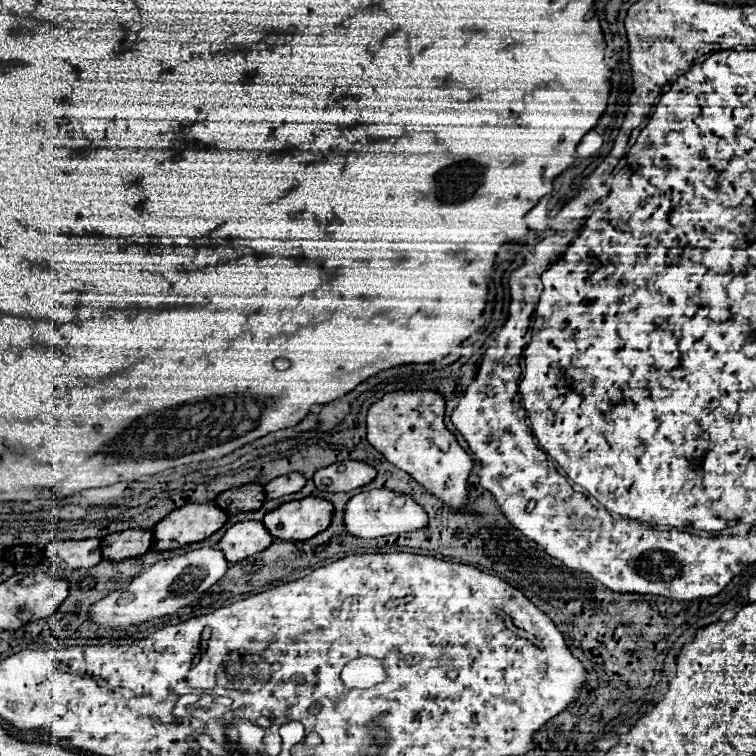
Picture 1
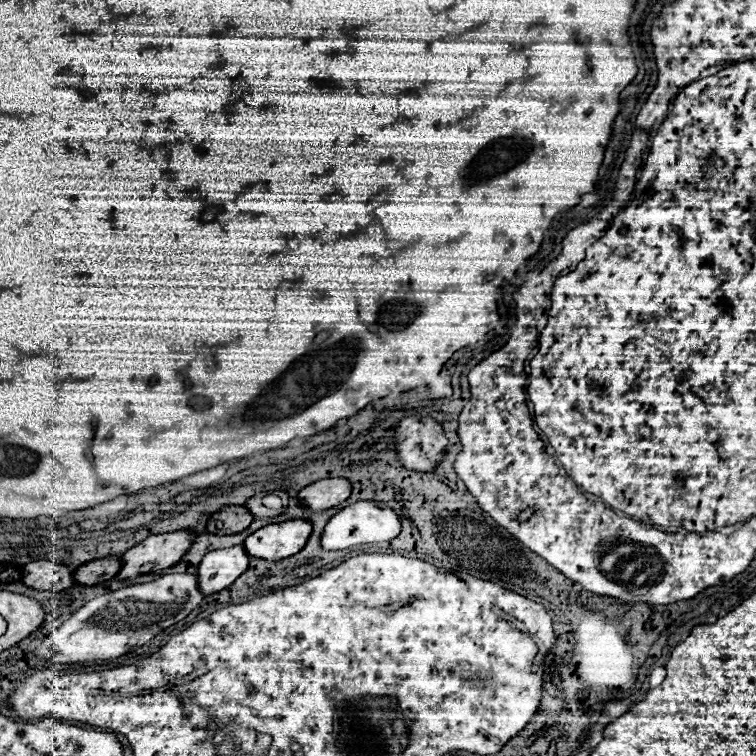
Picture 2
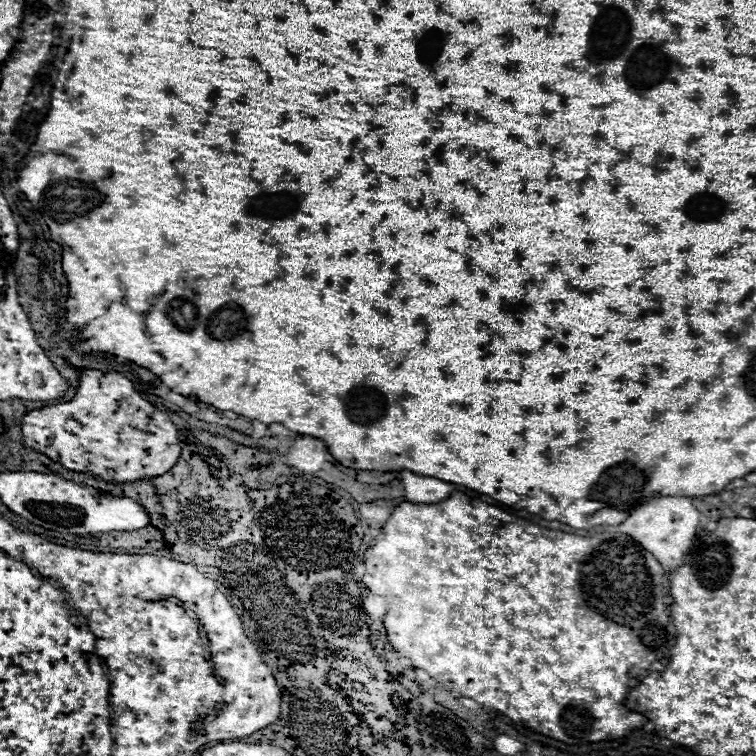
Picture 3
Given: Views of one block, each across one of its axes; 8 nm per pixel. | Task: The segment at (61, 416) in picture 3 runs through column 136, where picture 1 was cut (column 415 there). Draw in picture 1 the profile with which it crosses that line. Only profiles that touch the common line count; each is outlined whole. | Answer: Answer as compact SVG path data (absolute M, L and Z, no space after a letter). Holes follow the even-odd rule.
M396 390L386 394L380 402L370 406L368 410L368 442L384 454L388 462L398 466L400 470L408 472L416 482L420 482L428 492L440 496L452 508L466 508L468 492L466 492L466 478L472 470L472 458L466 454L464 448L458 446L456 436L444 424L444 398L432 390Z

